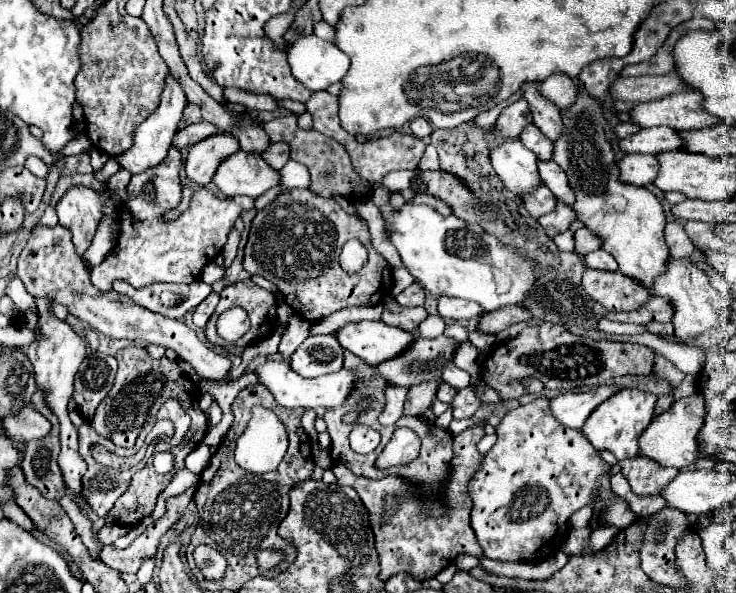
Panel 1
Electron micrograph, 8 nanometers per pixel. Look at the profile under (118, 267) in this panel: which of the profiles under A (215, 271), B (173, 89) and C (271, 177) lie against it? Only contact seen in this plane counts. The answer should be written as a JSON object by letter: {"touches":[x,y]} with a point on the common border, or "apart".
{"A":{"touches":[203,268]},"B":{"touches":[153,167]},"C":{"touches":[240,195]}}

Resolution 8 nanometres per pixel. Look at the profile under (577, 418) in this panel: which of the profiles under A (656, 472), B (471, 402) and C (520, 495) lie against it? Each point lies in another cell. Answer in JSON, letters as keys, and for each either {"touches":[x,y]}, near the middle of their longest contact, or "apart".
{"A":"apart","B":"apart","C":{"touches":[559,419]}}

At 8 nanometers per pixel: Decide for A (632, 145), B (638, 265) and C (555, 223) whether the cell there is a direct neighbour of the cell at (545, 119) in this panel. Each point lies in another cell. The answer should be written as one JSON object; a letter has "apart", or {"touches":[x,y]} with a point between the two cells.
{"A":"apart","B":{"touches":[562,128]},"C":"apart"}

